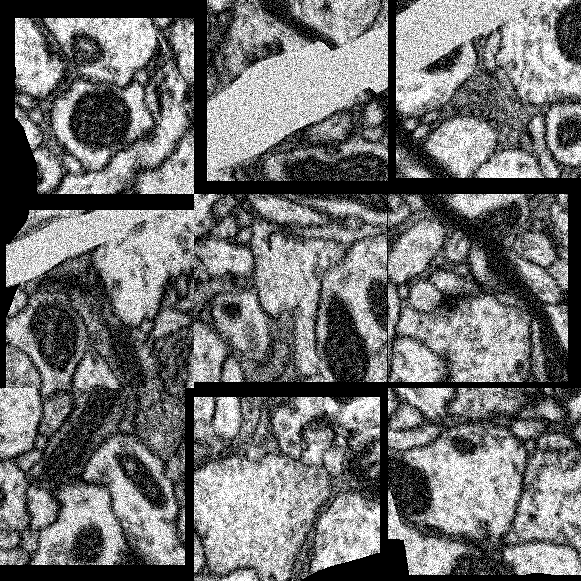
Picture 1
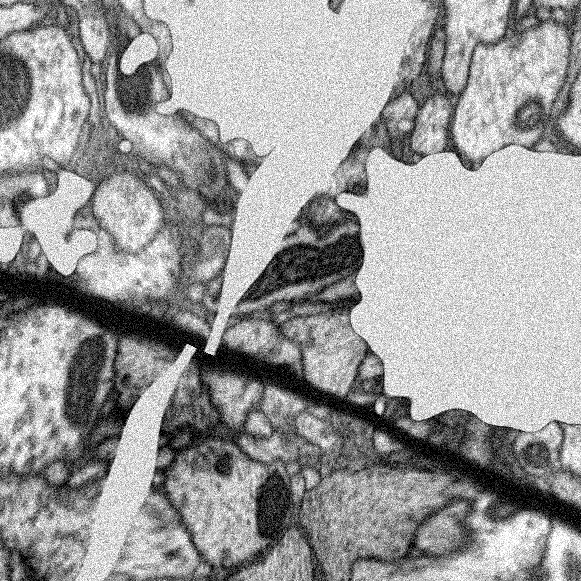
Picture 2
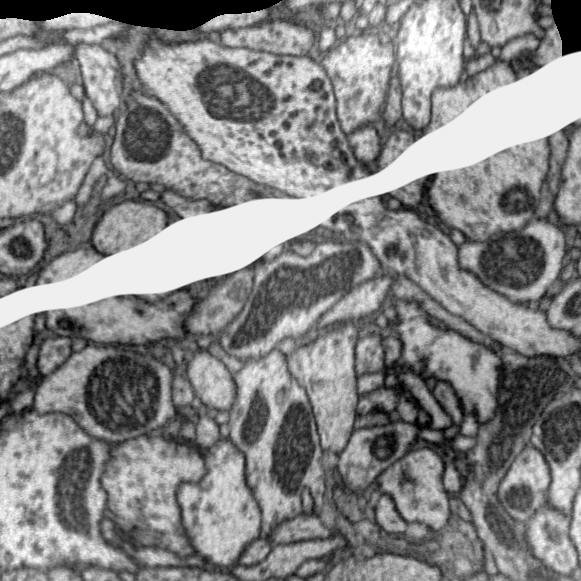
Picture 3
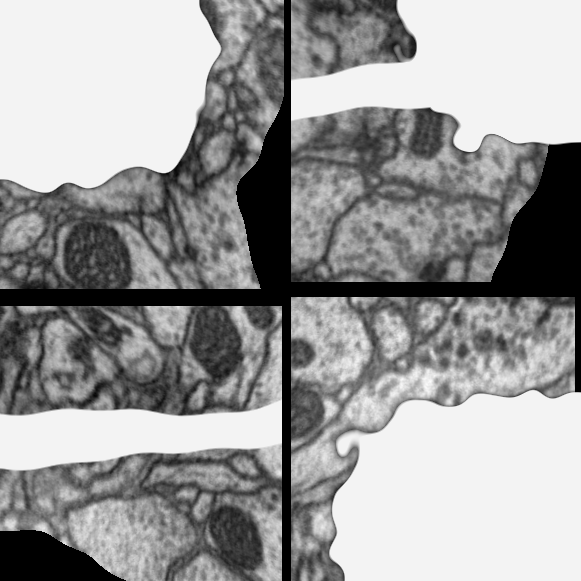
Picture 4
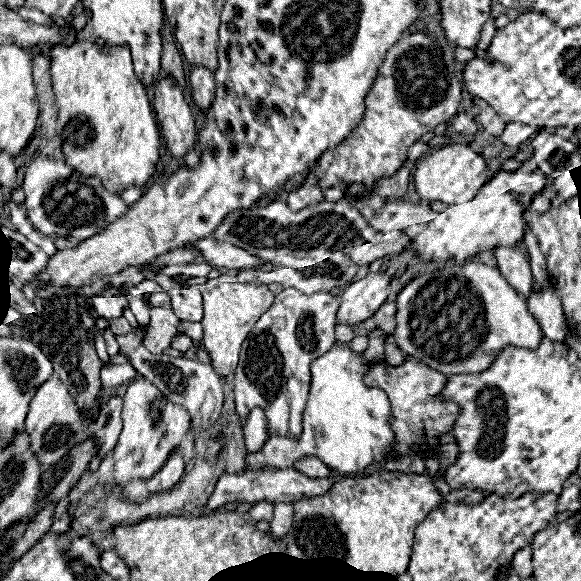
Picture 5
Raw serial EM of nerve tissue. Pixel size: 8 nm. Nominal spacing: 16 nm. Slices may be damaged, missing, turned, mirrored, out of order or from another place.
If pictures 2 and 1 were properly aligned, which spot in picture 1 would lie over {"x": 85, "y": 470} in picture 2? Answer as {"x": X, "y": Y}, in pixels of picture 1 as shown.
{"x": 558, "y": 438}

